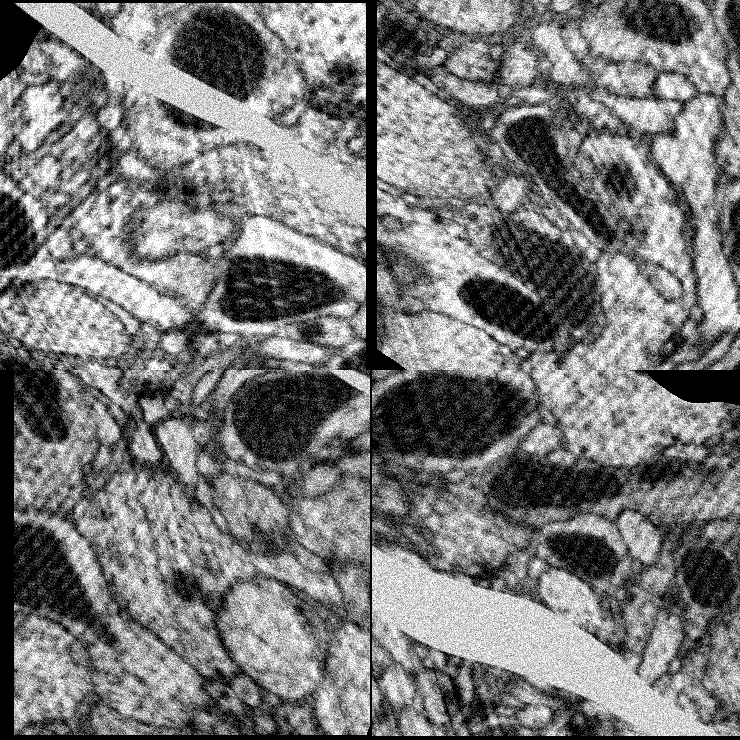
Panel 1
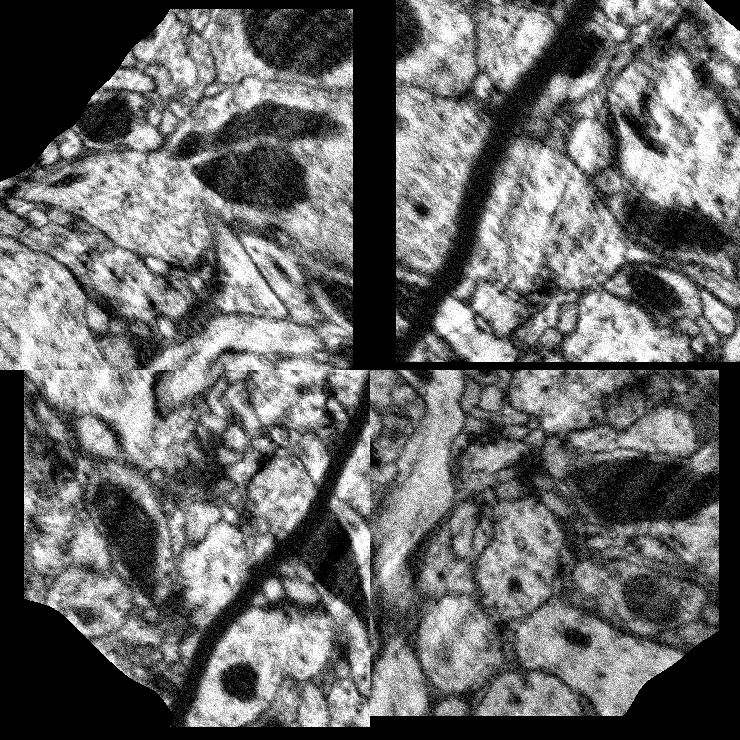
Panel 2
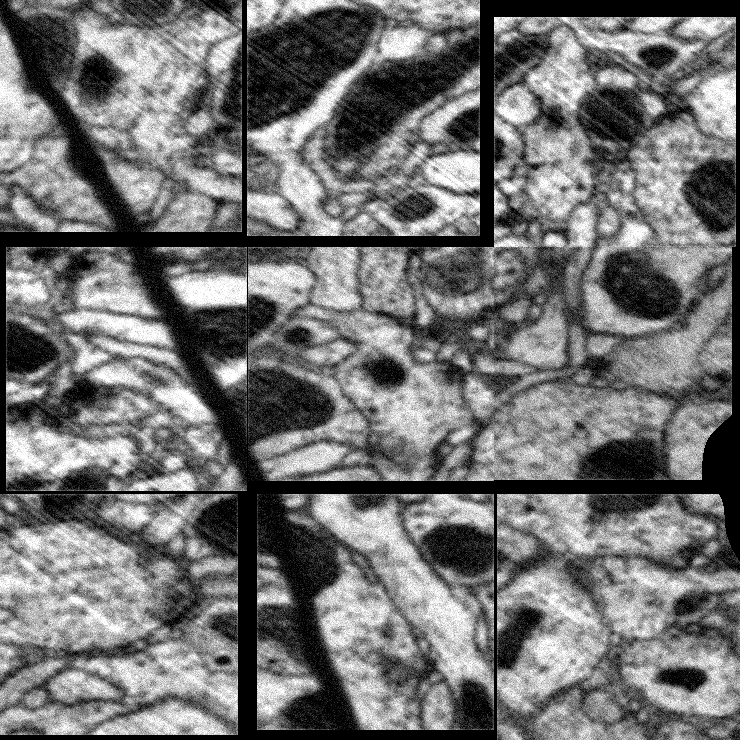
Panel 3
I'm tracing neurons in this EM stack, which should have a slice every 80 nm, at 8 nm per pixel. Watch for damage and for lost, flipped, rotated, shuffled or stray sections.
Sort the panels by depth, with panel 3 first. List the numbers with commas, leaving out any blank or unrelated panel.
3, 1, 2

